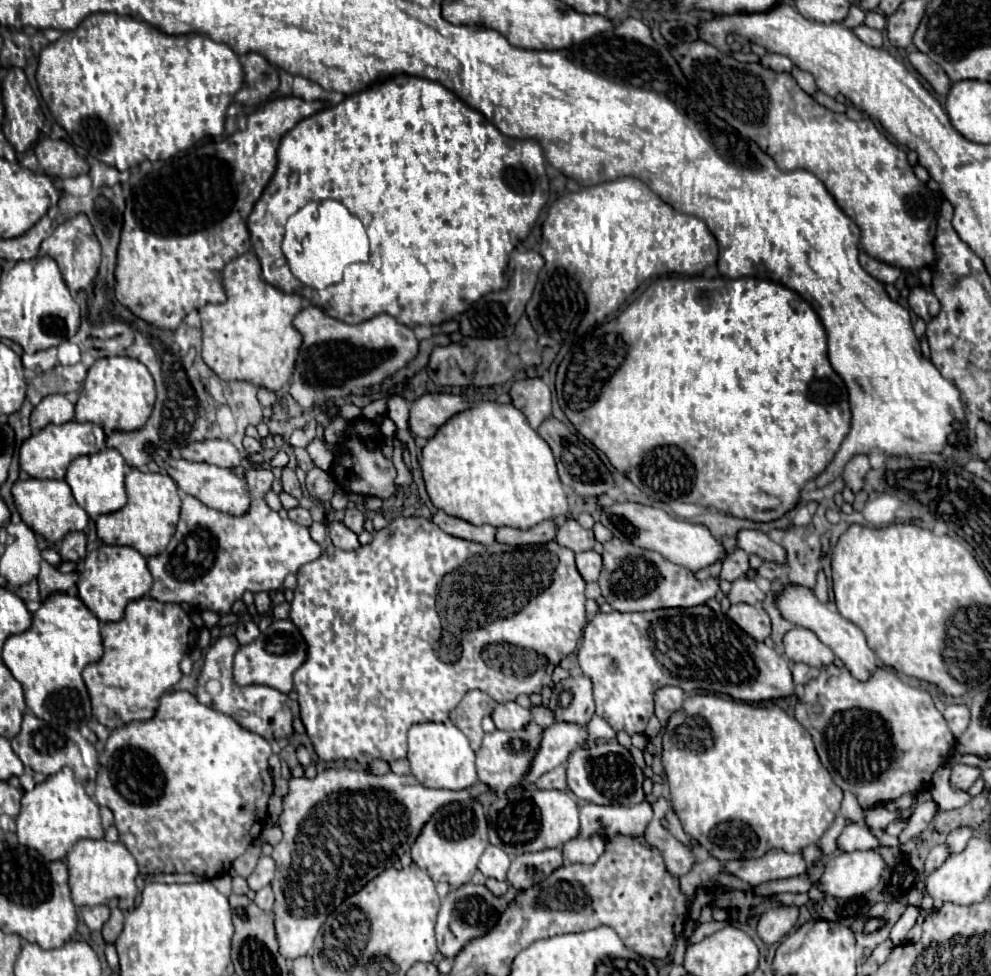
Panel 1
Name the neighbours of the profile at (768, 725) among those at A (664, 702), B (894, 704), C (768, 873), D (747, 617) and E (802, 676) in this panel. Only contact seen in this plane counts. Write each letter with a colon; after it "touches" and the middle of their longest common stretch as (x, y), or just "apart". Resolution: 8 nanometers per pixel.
A: touches (676, 711)
B: touches (807, 731)
C: touches (763, 854)
D: apart
E: apart

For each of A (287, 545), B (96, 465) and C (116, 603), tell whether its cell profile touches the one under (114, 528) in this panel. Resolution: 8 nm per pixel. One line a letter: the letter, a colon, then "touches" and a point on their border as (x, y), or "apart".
A: touches (173, 532)
B: touches (126, 497)
C: touches (126, 545)

